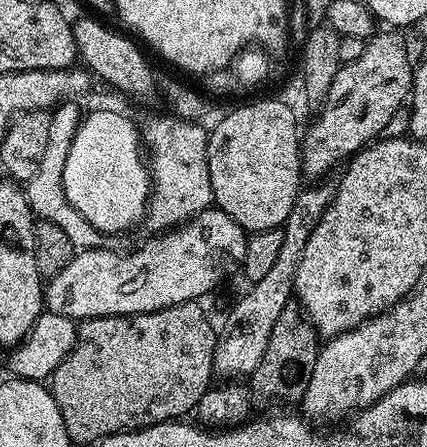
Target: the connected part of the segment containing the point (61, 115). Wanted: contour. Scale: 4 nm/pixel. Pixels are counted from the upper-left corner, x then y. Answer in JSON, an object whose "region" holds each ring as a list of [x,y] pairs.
{"region":[[[75,102],[62,103],[51,112],[52,120],[46,153],[42,156],[38,173],[34,173],[34,177],[30,177],[30,181],[26,184],[26,194],[30,209],[37,220],[53,222],[66,233],[76,249],[89,251],[105,246],[106,237],[101,231],[96,231],[94,225],[90,225],[90,221],[86,221],[82,213],[78,213],[78,209],[70,205],[70,201],[66,201],[66,193],[62,185],[62,169],[66,165],[66,153],[70,153],[72,139],[82,122],[82,111],[79,111],[76,106]]]}

